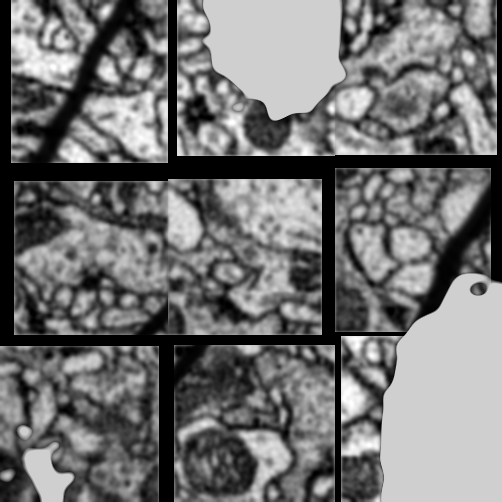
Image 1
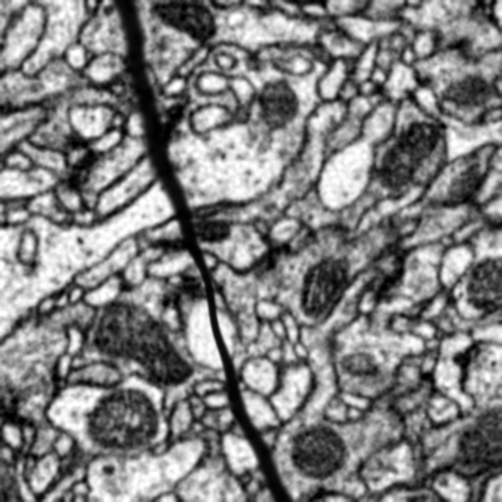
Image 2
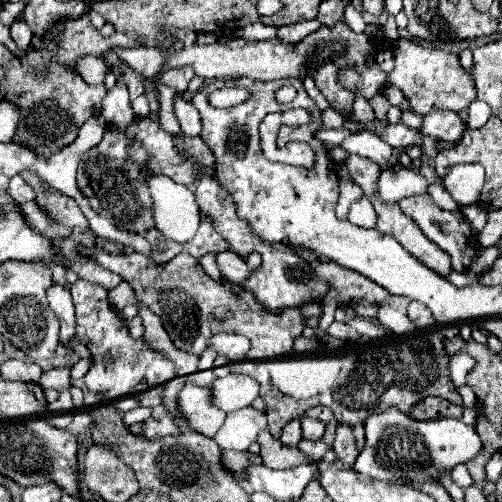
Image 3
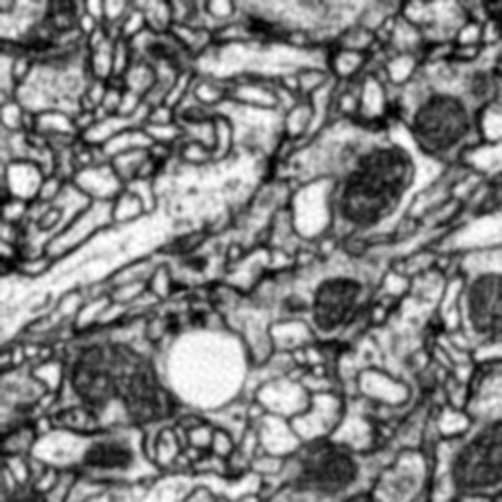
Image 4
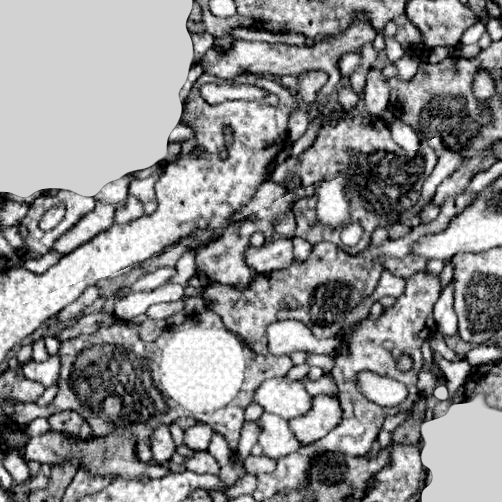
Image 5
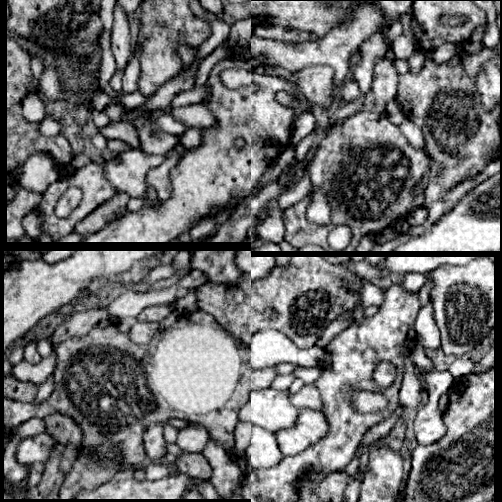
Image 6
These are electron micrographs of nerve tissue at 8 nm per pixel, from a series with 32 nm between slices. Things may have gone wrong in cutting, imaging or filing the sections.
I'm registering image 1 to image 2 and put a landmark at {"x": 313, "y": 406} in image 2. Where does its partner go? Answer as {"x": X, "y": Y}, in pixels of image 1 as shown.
{"x": 342, "y": 266}

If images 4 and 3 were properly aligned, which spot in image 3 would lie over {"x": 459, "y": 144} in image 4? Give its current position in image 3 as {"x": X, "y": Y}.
{"x": 30, "y": 146}

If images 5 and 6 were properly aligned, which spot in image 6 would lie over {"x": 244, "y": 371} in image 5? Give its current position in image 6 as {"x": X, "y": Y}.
{"x": 238, "y": 372}

